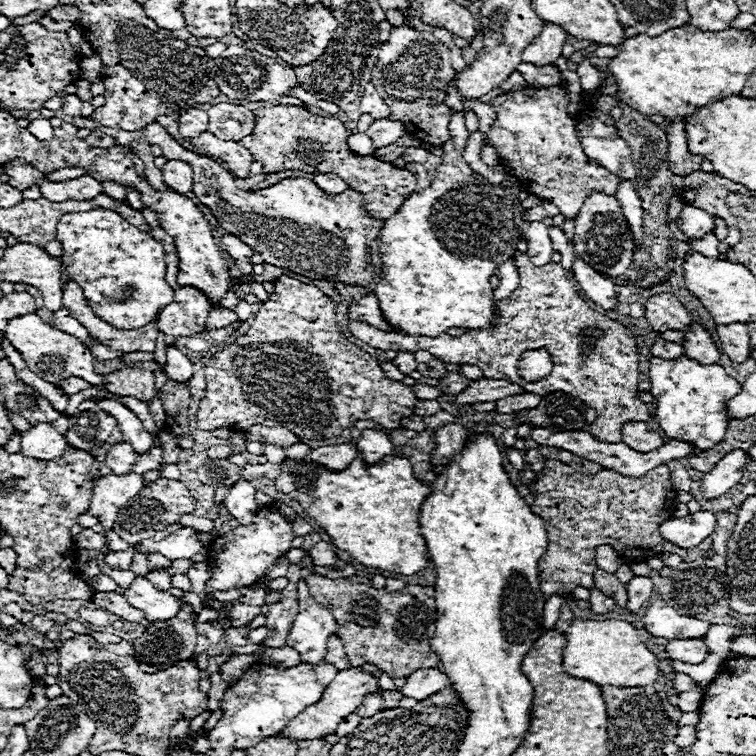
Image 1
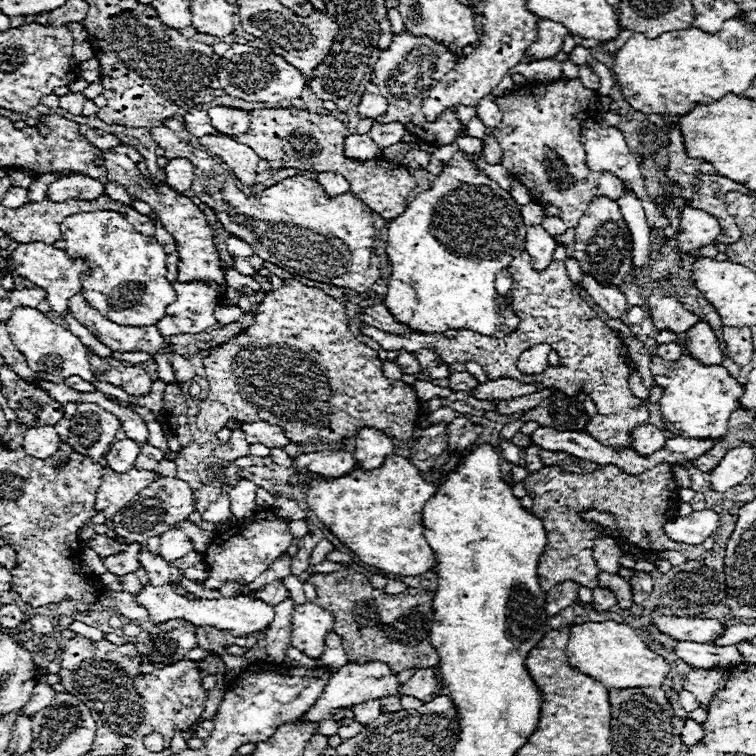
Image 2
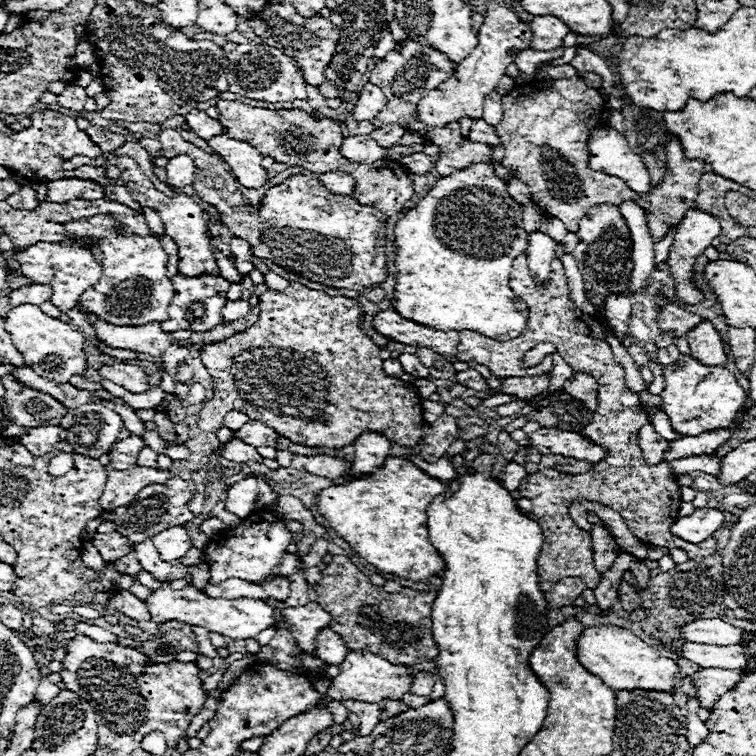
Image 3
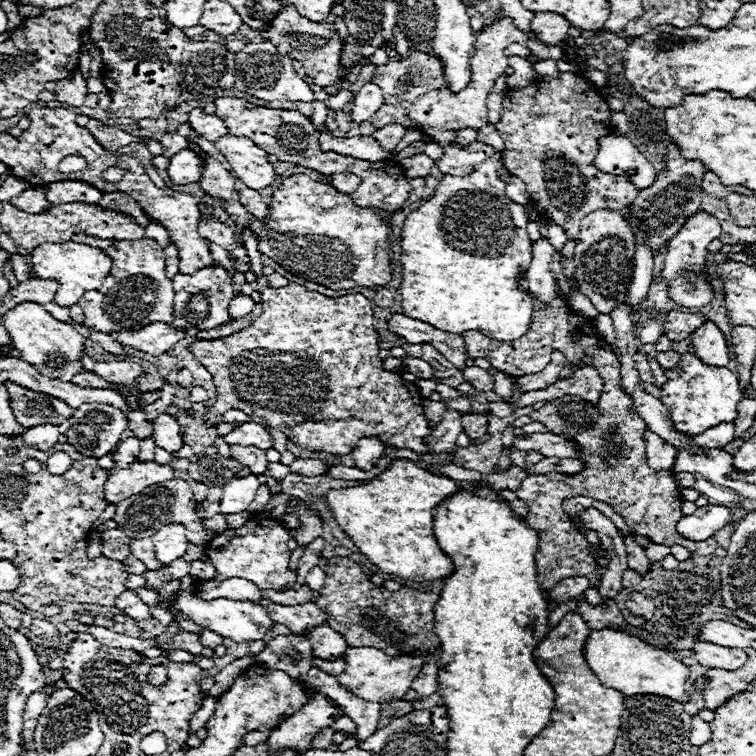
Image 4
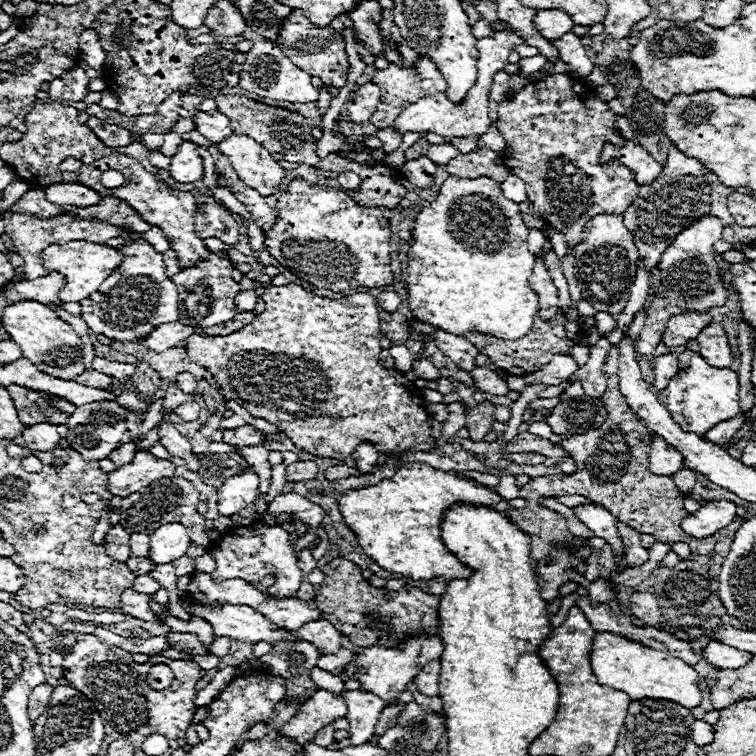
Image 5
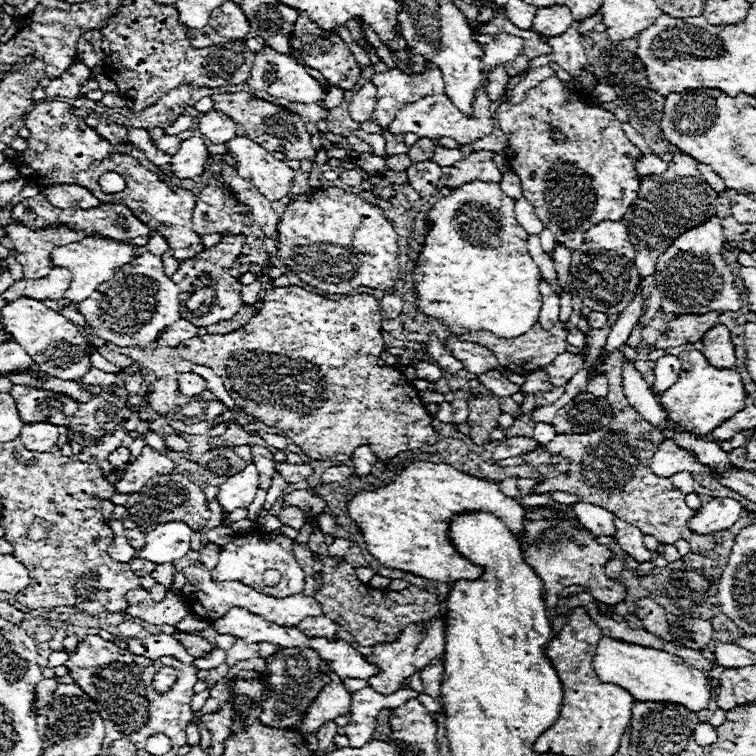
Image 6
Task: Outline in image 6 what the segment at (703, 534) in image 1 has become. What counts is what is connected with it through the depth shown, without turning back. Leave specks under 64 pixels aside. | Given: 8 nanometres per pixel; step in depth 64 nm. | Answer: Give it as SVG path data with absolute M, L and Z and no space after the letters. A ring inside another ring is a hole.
M712 498L700 510L696 510L694 518L690 518L688 528L696 534L712 534L730 528L744 508L740 502L732 498Z

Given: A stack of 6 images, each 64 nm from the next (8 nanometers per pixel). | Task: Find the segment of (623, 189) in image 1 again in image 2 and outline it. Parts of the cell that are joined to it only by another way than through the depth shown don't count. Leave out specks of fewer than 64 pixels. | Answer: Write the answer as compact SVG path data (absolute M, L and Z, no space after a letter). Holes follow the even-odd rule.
M626 188L624 194L618 198L618 206L630 226L632 244L634 244L634 254L632 254L634 266L644 266L650 254L650 226L644 216L642 202L636 198L636 194L630 188Z

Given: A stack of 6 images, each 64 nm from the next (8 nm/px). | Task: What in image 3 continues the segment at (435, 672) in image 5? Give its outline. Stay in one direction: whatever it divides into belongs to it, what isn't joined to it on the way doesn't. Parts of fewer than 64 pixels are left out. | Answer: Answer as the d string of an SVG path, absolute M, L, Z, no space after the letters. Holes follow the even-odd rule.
M418 672L418 674L414 674L414 680L412 680L408 692L416 694L416 696L430 696L432 686L434 686L434 676L430 672Z

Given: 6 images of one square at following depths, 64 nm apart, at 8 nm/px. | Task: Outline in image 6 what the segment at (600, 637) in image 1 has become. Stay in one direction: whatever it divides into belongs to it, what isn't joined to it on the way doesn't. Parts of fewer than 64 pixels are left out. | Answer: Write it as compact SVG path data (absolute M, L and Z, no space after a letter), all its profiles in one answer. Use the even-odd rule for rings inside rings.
M602 636L596 654L592 660L596 676L606 684L616 684L632 694L634 700L652 700L652 702L672 702L680 704L692 712L704 710L710 700L708 678L702 670L692 668L682 658L672 656L664 650L654 650L638 644L628 644L610 636Z

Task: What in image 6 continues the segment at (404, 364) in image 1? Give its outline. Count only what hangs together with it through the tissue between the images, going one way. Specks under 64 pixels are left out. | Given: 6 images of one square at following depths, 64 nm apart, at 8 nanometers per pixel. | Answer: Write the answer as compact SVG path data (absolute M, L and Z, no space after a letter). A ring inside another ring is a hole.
M416 362L414 364L414 370L416 370L416 378L418 380L436 382L436 380L440 380L444 376L442 370L436 364L432 364L432 362Z

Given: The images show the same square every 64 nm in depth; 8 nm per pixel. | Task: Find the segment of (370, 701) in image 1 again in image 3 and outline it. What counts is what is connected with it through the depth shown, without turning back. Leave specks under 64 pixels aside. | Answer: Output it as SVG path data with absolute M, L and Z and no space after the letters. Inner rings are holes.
M346 702L346 708L358 716L358 720L360 720L360 726L358 726L360 736L370 734L372 728L380 720L378 704L370 704L370 702Z

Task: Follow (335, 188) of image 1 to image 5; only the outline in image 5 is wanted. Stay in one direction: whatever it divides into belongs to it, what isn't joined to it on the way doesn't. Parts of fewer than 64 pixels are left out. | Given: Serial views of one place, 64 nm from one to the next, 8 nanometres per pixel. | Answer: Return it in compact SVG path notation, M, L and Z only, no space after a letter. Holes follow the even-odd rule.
M342 172L342 174L338 174L336 180L342 186L342 190L356 190L360 186L360 182L362 182L362 178L358 174L354 174L354 172Z

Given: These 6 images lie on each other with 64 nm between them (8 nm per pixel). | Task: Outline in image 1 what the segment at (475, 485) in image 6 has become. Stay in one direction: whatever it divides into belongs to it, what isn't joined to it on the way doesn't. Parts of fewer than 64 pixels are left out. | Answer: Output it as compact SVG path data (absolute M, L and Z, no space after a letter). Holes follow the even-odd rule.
M358 454L348 468L340 472L332 472L326 466L314 466L314 462L304 462L304 460L292 460L286 458L280 464L280 476L274 480L274 488L282 494L288 494L292 502L298 502L304 512L314 518L314 522L324 528L324 532L330 536L332 544L338 550L348 552L356 562L368 566L368 568L380 568L380 570L390 570L396 574L412 576L418 570L426 568L428 564L428 550L426 542L420 534L420 524L418 524L418 512L424 502L424 498L430 494L428 486L422 486L414 474L412 474L412 464L406 458L398 456L386 456L378 464L366 464L362 456Z

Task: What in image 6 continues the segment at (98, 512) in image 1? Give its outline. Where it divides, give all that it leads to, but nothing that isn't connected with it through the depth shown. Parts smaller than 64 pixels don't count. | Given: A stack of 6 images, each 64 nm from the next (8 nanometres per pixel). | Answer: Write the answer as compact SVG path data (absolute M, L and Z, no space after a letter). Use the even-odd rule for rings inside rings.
M146 446L142 450L142 454L130 466L126 466L126 472L120 476L120 480L116 484L116 492L118 494L134 494L150 478L172 474L172 472L174 472L174 462L168 456L158 454L158 452L150 450L150 446Z

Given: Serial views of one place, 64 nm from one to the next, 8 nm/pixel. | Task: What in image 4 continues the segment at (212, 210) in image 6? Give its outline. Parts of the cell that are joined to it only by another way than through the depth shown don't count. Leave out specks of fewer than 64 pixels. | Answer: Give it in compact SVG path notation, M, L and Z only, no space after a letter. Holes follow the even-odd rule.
M202 218L200 234L202 234L202 238L206 238L206 240L210 240L214 244L220 244L220 246L230 246L236 240L234 228L228 226L228 224L222 224L222 222L214 220L214 218L212 220Z

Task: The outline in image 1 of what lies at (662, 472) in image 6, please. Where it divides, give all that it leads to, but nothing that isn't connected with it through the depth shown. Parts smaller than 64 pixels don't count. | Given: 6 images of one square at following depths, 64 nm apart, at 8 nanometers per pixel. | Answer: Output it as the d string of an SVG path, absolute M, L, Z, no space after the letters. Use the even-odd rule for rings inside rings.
M626 422L622 426L622 442L626 442L632 450L648 452L662 446L662 436L652 432L646 422Z

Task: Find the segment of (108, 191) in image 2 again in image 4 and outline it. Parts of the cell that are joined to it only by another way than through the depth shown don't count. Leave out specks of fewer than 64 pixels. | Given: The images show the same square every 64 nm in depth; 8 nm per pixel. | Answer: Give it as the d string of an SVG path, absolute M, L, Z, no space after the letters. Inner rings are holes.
M106 192L102 196L102 202L100 206L106 206L106 208L114 208L114 210L122 210L126 214L130 214L138 224L142 226L148 226L148 220L146 220L146 212L140 208L140 204L136 200L132 200L126 192Z

